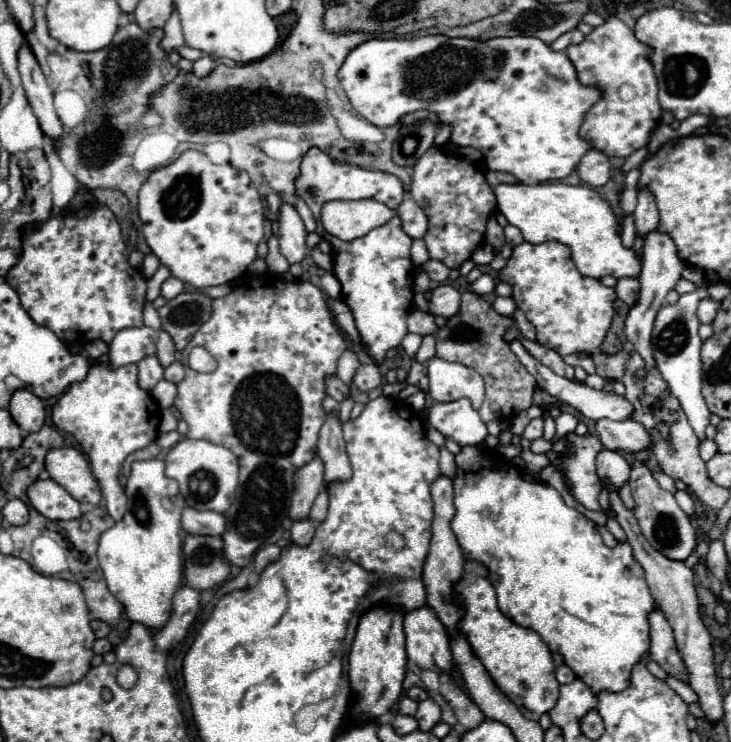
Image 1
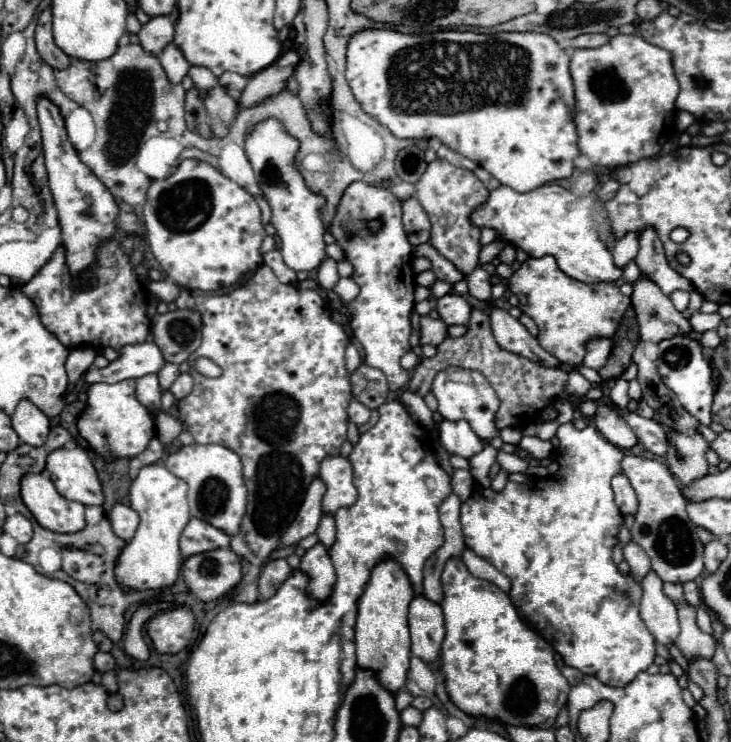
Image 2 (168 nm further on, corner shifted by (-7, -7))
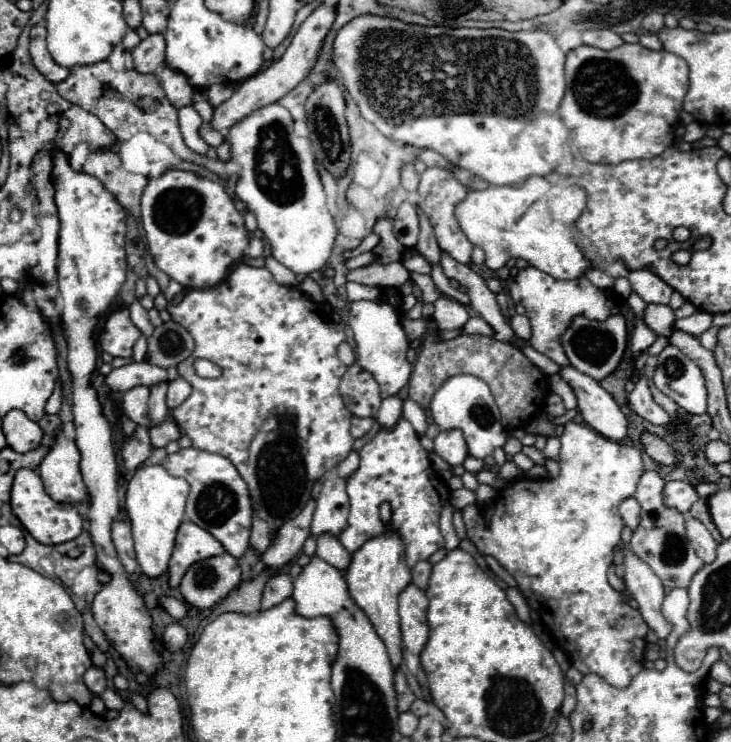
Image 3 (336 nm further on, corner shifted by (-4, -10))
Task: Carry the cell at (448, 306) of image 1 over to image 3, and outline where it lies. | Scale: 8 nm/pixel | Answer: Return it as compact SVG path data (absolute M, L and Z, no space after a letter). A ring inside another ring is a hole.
M441 297L435 301L433 319L439 329L463 329L469 319L469 313L459 301L451 297Z

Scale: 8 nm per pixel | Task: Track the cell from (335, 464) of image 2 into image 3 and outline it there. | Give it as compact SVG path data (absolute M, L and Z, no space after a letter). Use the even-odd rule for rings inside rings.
M331 475L323 481L311 523L311 533L339 537L339 533L347 527L347 515L349 497L345 491L345 481L339 475Z

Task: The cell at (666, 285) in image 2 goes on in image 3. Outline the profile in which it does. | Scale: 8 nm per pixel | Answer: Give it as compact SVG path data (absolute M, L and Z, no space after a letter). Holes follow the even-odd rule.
M639 269L639 271L631 271L629 273L629 281L633 291L645 301L645 303L659 303L659 305L667 305L671 299L673 289L659 279L653 271L649 269Z

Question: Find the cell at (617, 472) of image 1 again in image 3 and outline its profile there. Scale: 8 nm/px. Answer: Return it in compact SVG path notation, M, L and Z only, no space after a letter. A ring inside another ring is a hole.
M631 497L631 499L625 499L623 503L621 503L621 507L619 507L619 513L621 513L621 517L623 517L623 521L625 521L625 525L631 529L631 531L635 531L635 527L639 525L639 513L641 513L641 507L639 507L639 503Z

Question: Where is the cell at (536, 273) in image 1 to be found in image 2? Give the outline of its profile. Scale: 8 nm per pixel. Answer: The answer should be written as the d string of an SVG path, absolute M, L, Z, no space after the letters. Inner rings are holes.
M552 256L528 258L508 280L508 288L520 300L520 310L528 314L540 328L538 342L560 362L580 366L586 354L586 342L592 338L612 338L630 298L620 294L612 282L584 284L566 276Z

